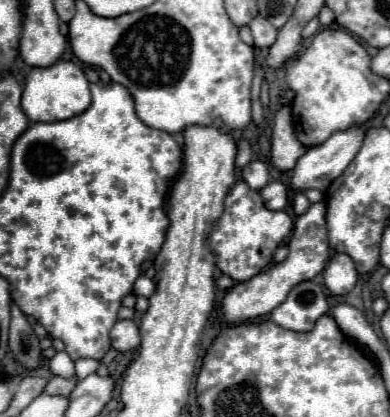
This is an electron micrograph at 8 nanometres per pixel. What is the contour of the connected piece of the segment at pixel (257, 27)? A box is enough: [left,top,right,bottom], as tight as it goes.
[249,16,277,50]

